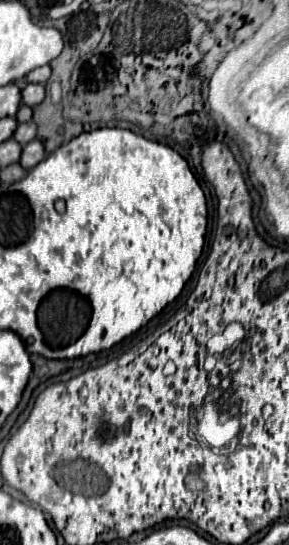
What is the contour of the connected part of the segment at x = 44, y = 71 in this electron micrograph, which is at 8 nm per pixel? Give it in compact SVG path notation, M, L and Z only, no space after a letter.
M43 65L43 67L37 67L33 71L29 71L21 81L17 81L17 85L27 85L27 83L45 83L51 75L51 67L49 65Z

